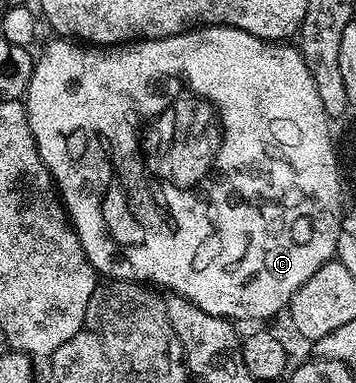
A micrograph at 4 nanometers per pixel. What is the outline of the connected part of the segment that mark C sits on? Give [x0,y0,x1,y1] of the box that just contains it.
[25,25,339,321]

